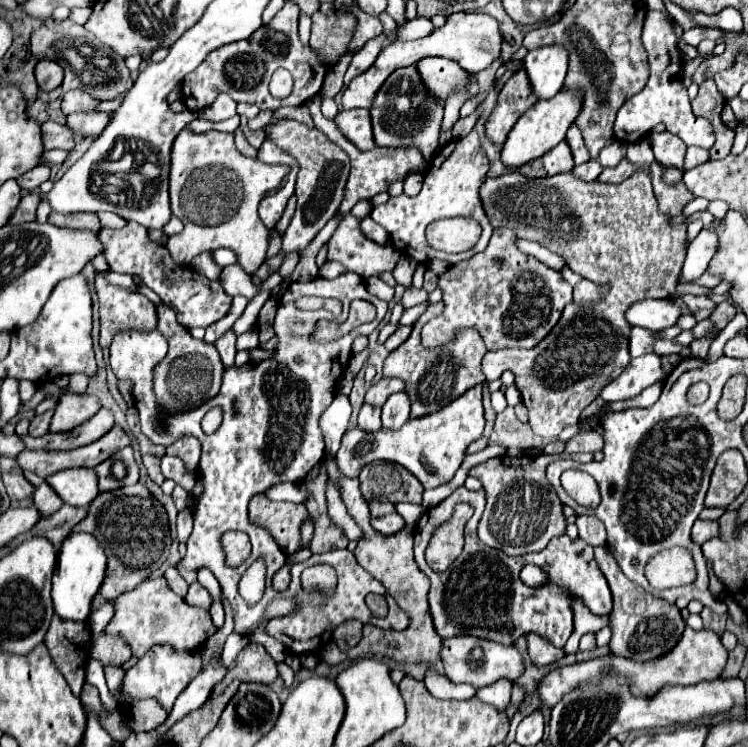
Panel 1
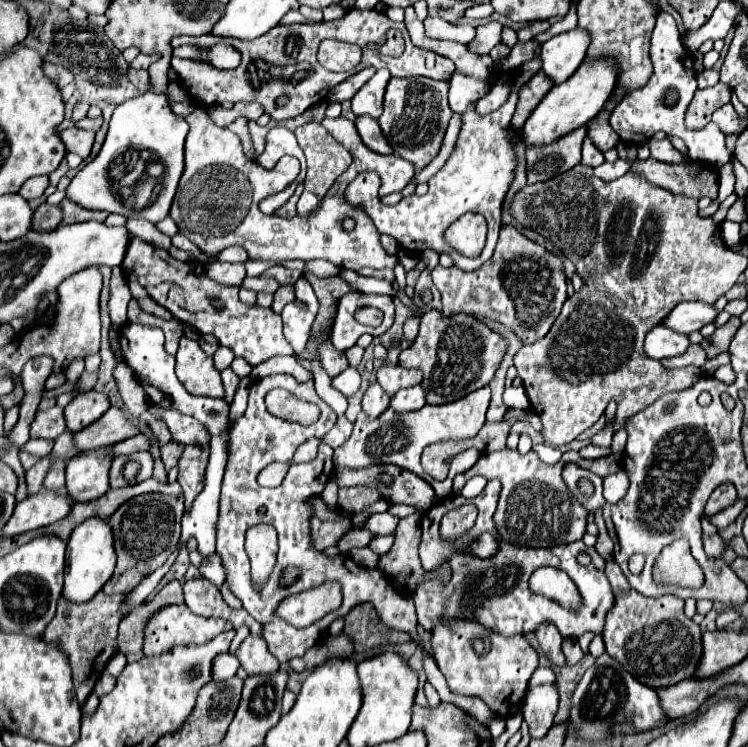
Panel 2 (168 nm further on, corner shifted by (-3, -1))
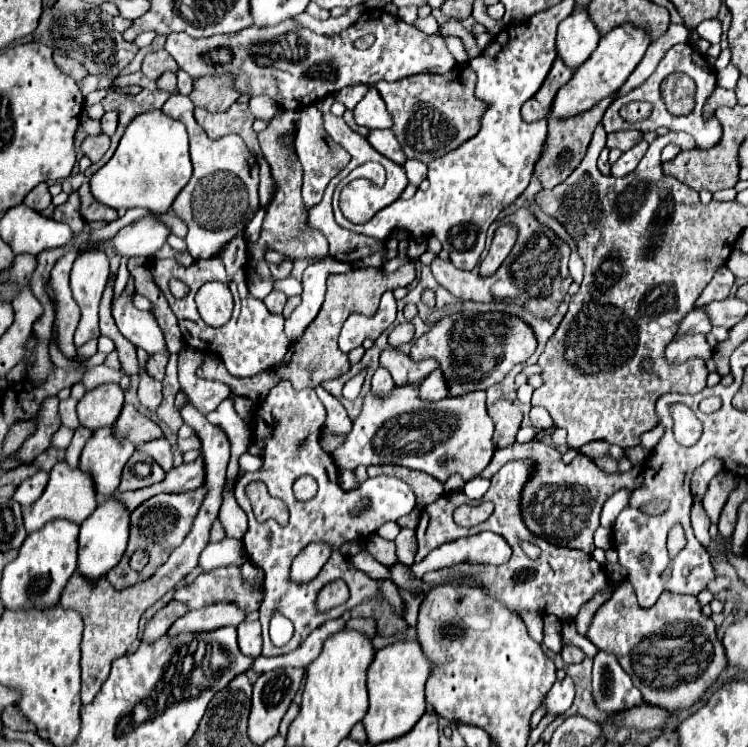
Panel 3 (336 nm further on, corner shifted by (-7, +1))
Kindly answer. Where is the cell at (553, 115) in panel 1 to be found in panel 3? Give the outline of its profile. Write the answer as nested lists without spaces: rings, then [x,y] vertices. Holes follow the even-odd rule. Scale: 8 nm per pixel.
[[[631,24],[613,28],[609,34],[601,38],[595,54],[591,54],[591,58],[583,62],[583,66],[579,66],[579,70],[573,72],[571,80],[557,92],[555,102],[551,104],[549,110],[549,118],[559,120],[573,118],[575,114],[591,110],[591,106],[595,106],[603,98],[613,96],[621,88],[621,84],[629,78],[629,74],[635,70],[635,66],[641,62],[649,44],[651,42],[647,40],[647,34],[643,34],[643,30],[639,28],[633,28]]]

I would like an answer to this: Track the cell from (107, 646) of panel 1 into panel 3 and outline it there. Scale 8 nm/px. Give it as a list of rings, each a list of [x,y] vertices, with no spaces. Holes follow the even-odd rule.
[[[171,600],[165,608],[161,608],[147,624],[145,624],[145,628],[143,628],[143,638],[141,640],[145,640],[145,642],[155,642],[157,638],[161,638],[165,632],[167,632],[167,628],[179,618],[179,616],[183,616],[187,612],[187,606],[185,604],[181,604],[181,602],[177,602],[177,600]]]

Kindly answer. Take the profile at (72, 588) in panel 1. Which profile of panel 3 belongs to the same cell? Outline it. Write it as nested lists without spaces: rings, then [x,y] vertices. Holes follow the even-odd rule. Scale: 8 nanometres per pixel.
[[[113,498],[101,502],[93,514],[81,522],[79,530],[79,556],[77,556],[77,570],[83,574],[87,582],[95,582],[103,578],[111,568],[117,566],[121,560],[129,538],[129,510],[125,504],[115,502]]]

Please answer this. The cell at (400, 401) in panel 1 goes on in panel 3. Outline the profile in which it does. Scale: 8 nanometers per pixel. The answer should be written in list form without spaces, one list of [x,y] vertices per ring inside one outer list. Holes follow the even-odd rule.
[[[435,370],[433,374],[429,374],[419,386],[417,386],[419,398],[427,400],[427,402],[437,402],[441,398],[447,396],[447,386],[443,382],[443,374],[441,370]]]

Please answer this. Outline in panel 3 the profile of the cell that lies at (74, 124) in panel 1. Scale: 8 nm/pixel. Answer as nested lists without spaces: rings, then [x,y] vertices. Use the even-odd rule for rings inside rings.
[[[105,112],[101,118],[101,132],[105,132],[107,136],[111,136],[117,128],[117,112]]]

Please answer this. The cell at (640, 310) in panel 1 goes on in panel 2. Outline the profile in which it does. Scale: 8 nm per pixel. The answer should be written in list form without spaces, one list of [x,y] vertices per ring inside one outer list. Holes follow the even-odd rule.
[[[683,302],[677,304],[667,320],[663,320],[663,326],[675,330],[675,332],[695,332],[701,330],[705,324],[711,324],[717,318],[719,310],[713,304],[707,302]]]

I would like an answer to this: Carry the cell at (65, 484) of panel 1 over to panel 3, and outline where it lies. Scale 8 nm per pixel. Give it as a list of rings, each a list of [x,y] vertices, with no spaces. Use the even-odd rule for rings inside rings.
[[[111,426],[95,430],[87,440],[81,452],[79,468],[93,478],[99,502],[115,494],[121,480],[121,470],[133,452],[135,446],[129,440],[117,440],[111,434]]]

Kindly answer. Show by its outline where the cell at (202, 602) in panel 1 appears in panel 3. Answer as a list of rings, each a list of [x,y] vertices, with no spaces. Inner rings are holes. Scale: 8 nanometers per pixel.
[[[227,566],[199,574],[195,582],[177,590],[173,598],[187,604],[193,610],[217,602],[231,602],[237,604],[245,614],[249,614],[259,610],[263,594],[261,590],[253,590],[251,586],[241,582],[237,566]]]

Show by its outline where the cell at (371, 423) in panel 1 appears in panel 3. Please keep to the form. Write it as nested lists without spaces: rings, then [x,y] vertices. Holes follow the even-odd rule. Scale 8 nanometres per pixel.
[[[377,368],[371,380],[371,392],[377,398],[385,398],[387,394],[391,394],[393,388],[395,388],[395,382],[391,380],[391,374],[385,368]]]

